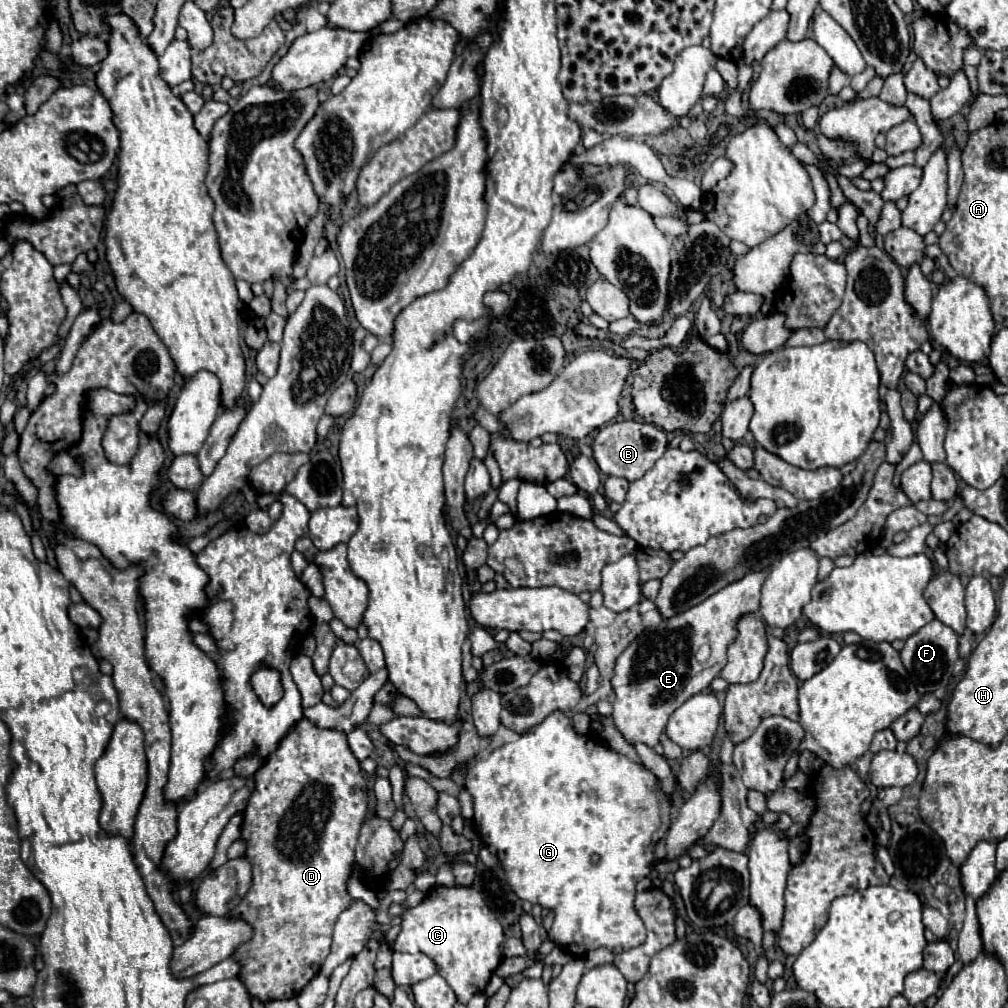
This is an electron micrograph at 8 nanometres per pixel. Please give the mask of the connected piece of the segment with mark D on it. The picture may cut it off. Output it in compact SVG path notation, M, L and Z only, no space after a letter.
M300 720L290 732L288 736L280 742L280 746L266 758L266 762L262 764L262 768L254 774L256 780L256 788L254 794L250 796L248 804L243 812L242 822L242 840L246 842L246 854L244 858L252 864L252 886L248 890L248 894L242 898L242 902L228 912L226 918L240 918L244 922L248 922L252 926L252 938L244 944L240 944L232 958L240 964L240 978L246 984L246 988L250 990L252 998L260 1000L260 1002L270 1002L270 1000L288 1000L300 994L300 990L320 972L322 962L326 960L326 956L330 954L330 944L332 944L332 928L334 922L338 920L338 916L352 904L352 896L348 894L348 878L352 874L354 868L354 848L356 848L356 840L362 828L362 822L368 814L368 796L366 796L366 780L362 776L362 768L358 764L358 760L354 758L354 754L350 754L350 746L346 742L346 734L338 732L338 730L320 730L318 726L314 726L310 720Z

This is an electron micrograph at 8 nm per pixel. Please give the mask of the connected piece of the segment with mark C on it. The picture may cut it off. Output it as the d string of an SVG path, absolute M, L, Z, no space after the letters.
M432 886L426 892L426 898L418 906L408 908L404 912L402 932L398 934L398 938L394 942L394 950L396 952L410 952L410 954L422 952L428 958L432 958L438 974L450 984L458 1002L466 1004L474 994L484 992L486 984L490 982L490 976L494 974L494 970L502 962L502 950L500 950L502 942L504 942L502 926L500 926L496 914L486 906L482 894L476 888L472 888L472 886L468 886L468 888L464 888L464 886L452 886L452 888Z

